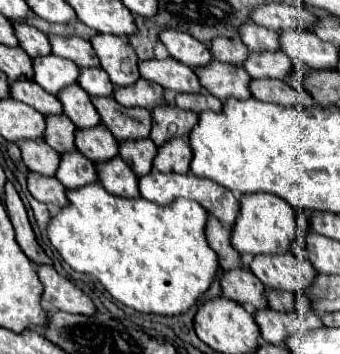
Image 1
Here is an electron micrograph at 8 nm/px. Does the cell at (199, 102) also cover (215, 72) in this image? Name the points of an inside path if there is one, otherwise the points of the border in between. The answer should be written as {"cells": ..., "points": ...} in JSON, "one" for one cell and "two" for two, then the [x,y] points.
{"cells":"two","points":[[204,91],[210,92],[212,95],[214,95],[214,97],[218,97],[218,99],[222,101]]}

